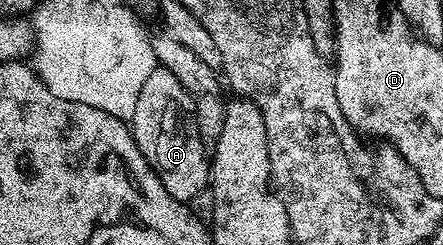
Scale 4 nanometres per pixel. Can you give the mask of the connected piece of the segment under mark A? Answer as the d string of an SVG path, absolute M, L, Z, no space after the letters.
M156 65L149 80L137 96L137 108L129 120L131 134L137 148L153 168L153 172L165 184L165 192L179 202L190 203L209 186L209 154L197 132L197 116L189 92L181 88L181 80L165 67Z

